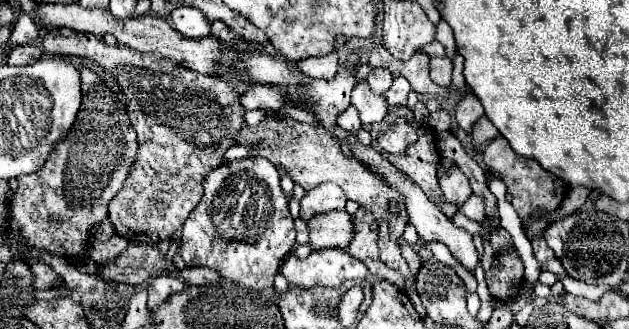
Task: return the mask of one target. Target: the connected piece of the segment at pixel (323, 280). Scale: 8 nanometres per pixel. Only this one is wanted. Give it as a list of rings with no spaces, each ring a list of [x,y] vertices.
[[[340,247],[312,251],[306,259],[300,259],[294,253],[290,253],[288,259],[284,259],[280,271],[290,283],[302,287],[340,287],[346,279],[366,279],[370,273],[368,267],[364,267],[364,263],[352,259],[352,255],[348,255]]]

